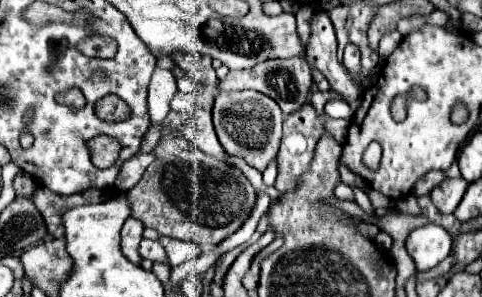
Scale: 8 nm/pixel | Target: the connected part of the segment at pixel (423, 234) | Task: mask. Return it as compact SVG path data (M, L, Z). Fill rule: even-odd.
M429 223L413 229L411 235L407 237L405 247L413 257L417 269L423 273L435 267L437 263L441 263L449 255L451 243L453 241L447 229L443 229L441 225Z

